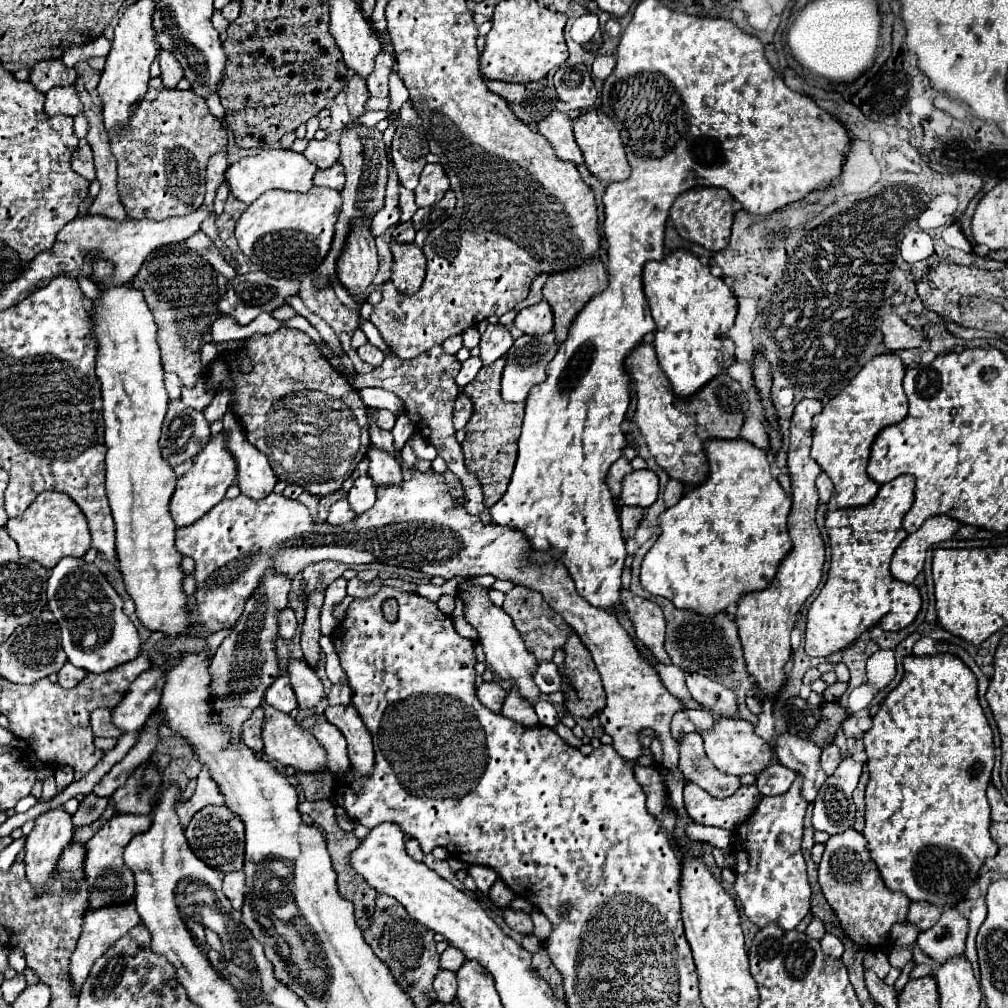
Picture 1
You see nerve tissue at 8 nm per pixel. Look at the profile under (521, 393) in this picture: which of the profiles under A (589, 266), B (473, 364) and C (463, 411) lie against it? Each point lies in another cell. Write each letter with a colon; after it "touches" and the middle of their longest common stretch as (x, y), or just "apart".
A: touches (555, 337)
B: apart
C: apart

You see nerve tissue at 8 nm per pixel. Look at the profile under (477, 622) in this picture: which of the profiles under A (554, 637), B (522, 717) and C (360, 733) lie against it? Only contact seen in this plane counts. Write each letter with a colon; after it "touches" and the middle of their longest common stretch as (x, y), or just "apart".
A: touches (519, 634)
B: touches (526, 699)
C: apart

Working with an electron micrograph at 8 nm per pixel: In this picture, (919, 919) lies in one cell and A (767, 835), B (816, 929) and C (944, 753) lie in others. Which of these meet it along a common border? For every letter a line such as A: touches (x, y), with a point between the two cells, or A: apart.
A: apart
B: apart
C: touches (928, 903)

